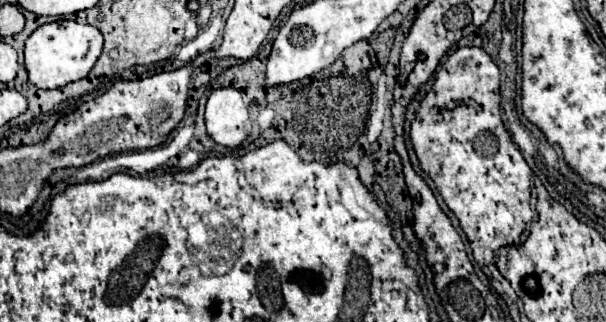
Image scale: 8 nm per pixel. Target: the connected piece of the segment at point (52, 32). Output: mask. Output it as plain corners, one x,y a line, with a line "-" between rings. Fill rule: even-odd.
58,20
52,24
44,24
36,32
32,32
30,38
26,40
24,56
30,82
42,90
54,90
70,82
82,80
88,76
88,72
100,58
102,46
104,46
102,32
94,26
78,24
72,20

